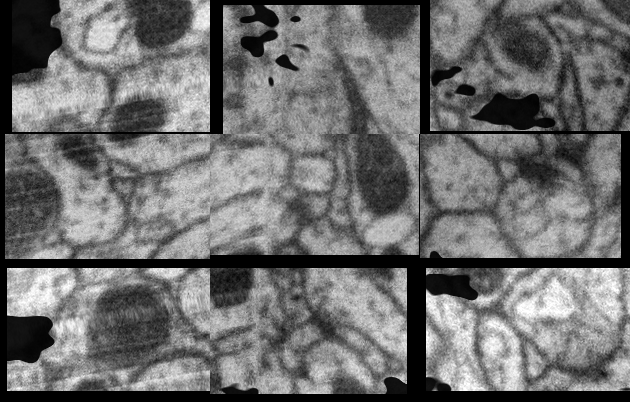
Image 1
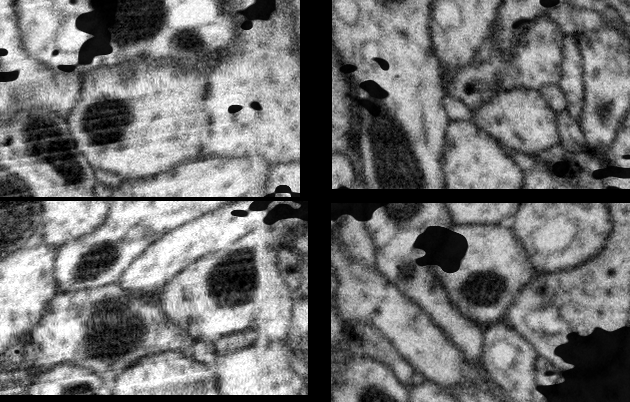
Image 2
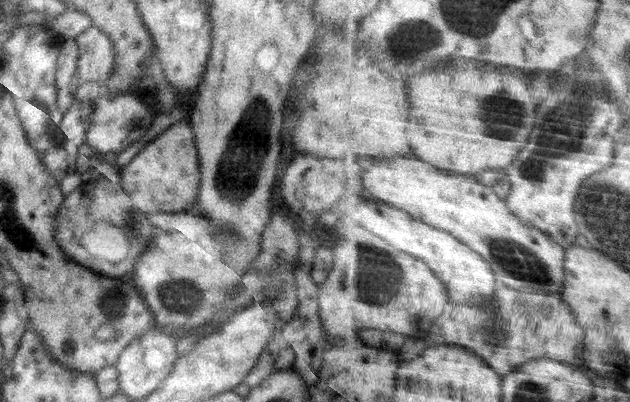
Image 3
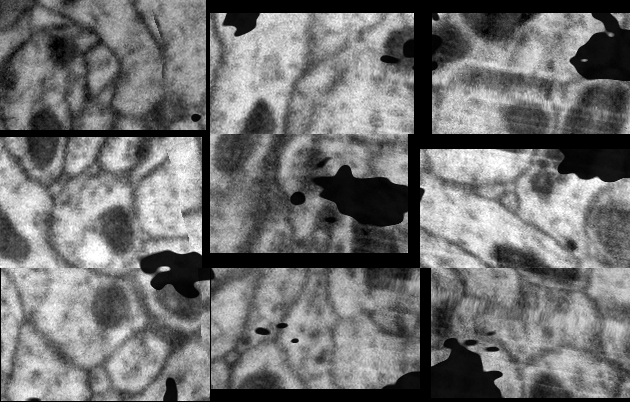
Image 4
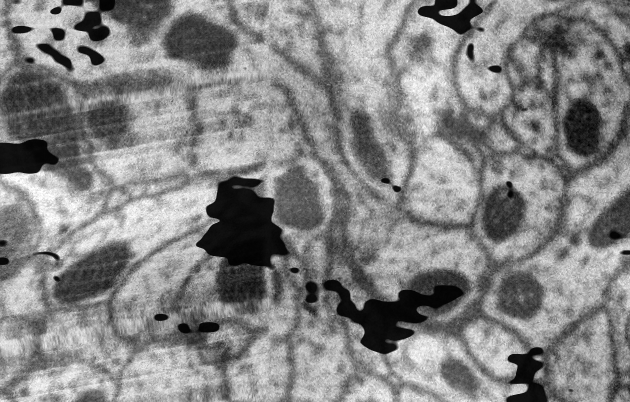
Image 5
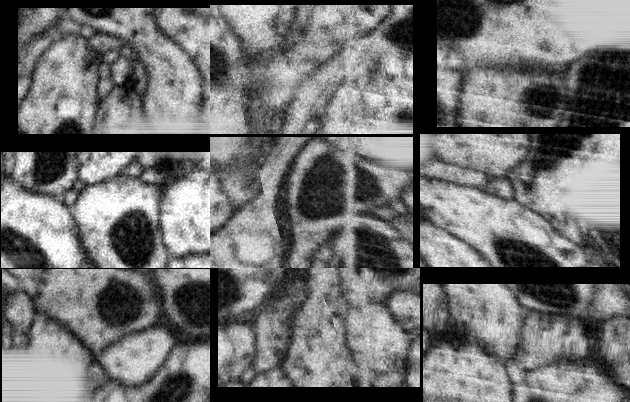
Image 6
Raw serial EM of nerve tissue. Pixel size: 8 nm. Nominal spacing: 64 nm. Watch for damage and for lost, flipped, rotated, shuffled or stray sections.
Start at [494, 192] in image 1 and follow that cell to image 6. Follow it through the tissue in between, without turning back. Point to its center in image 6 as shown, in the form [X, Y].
[197, 219]

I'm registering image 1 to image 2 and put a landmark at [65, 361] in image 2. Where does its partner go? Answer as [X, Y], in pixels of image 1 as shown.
[78, 358]

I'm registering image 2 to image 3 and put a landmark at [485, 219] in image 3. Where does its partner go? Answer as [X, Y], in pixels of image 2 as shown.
[127, 220]

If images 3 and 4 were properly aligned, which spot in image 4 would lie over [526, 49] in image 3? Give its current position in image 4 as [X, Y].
[546, 59]

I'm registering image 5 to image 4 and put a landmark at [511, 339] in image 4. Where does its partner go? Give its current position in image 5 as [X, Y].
[127, 355]

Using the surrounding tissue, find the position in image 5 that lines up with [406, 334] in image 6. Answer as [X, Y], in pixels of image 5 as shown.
[227, 360]

